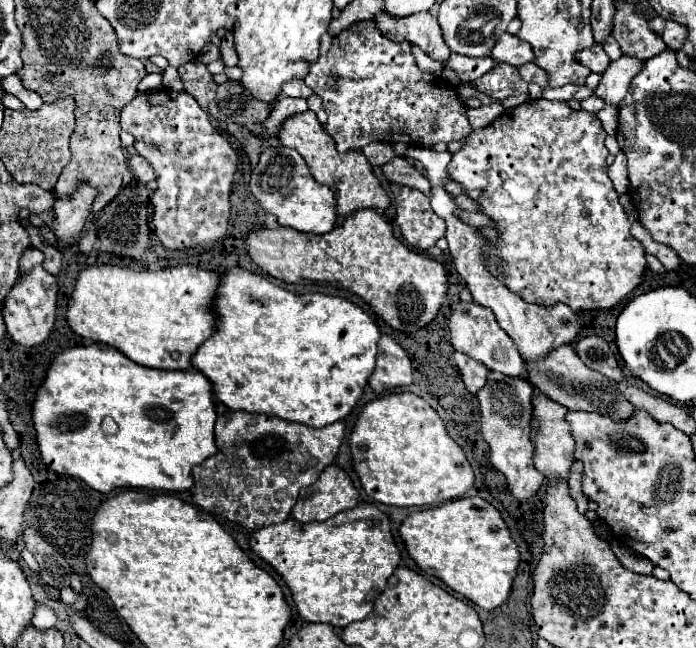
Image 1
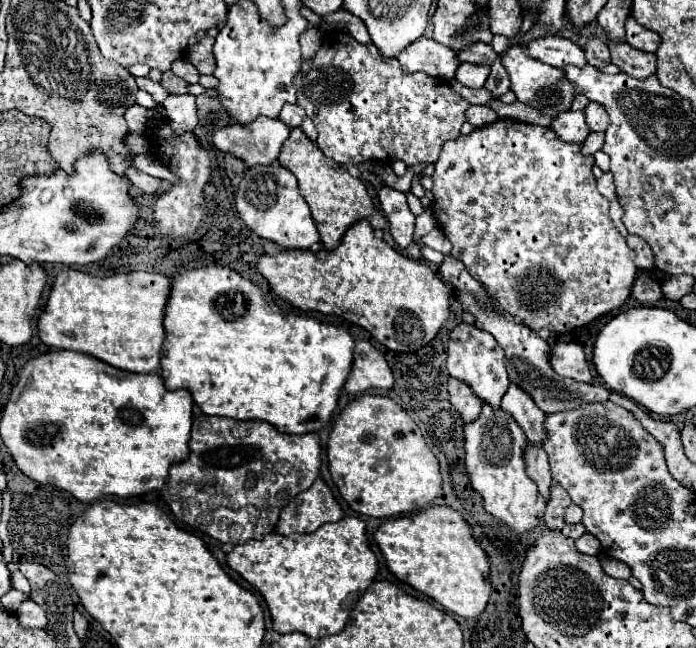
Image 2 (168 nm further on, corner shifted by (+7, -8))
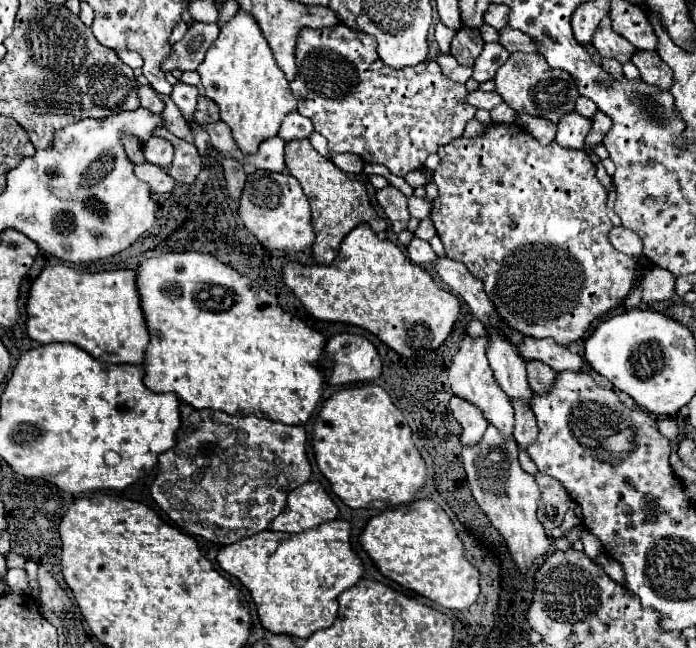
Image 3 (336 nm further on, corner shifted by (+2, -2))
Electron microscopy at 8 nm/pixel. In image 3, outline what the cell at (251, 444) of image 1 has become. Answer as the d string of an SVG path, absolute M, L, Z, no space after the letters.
M180 404L182 426L174 448L158 456L156 478L152 482L154 502L188 534L202 536L216 544L234 544L252 534L270 528L272 520L286 506L288 494L306 484L312 476L312 464L306 452L306 430L264 420L254 414L232 416L220 410L194 410Z

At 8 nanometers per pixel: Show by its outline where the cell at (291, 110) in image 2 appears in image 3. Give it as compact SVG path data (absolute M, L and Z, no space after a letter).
M290 112L286 116L286 120L282 122L282 128L278 132L278 136L286 142L290 140L298 140L298 138L308 138L312 134L314 126L310 124L310 120L306 120L306 116L298 114L298 112Z

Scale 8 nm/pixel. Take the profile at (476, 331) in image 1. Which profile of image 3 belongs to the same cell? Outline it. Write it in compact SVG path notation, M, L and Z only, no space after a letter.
M466 334L466 338L460 344L460 350L456 352L456 356L452 358L452 366L450 366L450 384L452 384L452 392L456 396L462 396L464 400L470 400L472 404L476 404L478 408L482 408L486 420L490 424L494 424L504 436L512 434L514 428L514 410L510 400L506 398L506 394L498 388L498 382L494 380L492 372L490 372L490 364L486 360L486 348L490 346L490 338L488 336L480 336L480 338L472 338Z

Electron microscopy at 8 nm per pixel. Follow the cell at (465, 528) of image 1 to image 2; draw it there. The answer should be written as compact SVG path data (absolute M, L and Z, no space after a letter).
M429 506L425 510L419 510L419 514L413 514L413 516L387 520L377 528L377 532L373 534L373 540L383 552L387 568L393 572L393 576L399 582L409 584L417 592L439 602L445 610L459 614L463 618L477 618L487 606L487 600L491 596L491 584L487 580L489 558L471 536L471 528L467 526L467 522L453 508Z

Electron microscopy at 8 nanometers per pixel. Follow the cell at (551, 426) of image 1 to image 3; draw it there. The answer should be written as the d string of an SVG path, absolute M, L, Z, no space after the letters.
M488 330L488 336L492 338L492 344L488 346L486 356L490 368L494 370L494 378L510 400L522 400L522 404L530 406L534 392L528 384L522 356L506 338L498 336L494 330Z

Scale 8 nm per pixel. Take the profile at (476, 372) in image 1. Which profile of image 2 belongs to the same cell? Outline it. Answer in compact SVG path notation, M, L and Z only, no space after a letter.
M455 378L449 380L449 400L457 408L465 424L473 422L481 414L481 406L483 406L481 400L473 396L473 390L469 390L469 386L465 386L463 382L457 382Z

